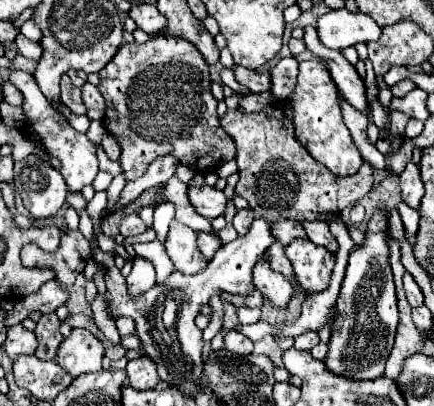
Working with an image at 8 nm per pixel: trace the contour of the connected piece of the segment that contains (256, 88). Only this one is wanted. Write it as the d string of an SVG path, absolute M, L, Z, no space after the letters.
M235 66L235 76L241 84L249 86L251 92L269 92L271 90L271 74L267 70L263 72L253 72L253 70L247 70L247 68L241 68L241 66Z

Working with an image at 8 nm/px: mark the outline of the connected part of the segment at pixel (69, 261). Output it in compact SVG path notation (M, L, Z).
M61 230L61 244L59 250L49 254L43 252L37 244L27 244L21 250L21 260L25 266L39 266L39 268L53 268L57 280L65 286L75 282L75 276L83 272L85 262L89 260L89 242L77 230Z

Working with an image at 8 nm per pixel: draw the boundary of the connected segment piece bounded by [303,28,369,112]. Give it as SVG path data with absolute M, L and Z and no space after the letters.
M305 28L303 40L305 40L307 48L325 62L333 82L337 84L339 92L343 92L343 96L349 100L349 104L353 104L359 112L367 112L369 102L367 102L367 96L365 96L365 84L359 78L355 66L351 66L347 62L343 52L333 50L333 48L325 48L323 42L319 40L319 36L317 36L317 28Z

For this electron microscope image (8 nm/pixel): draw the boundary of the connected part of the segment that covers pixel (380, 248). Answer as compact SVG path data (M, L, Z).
M377 212L369 220L365 242L349 256L331 324L329 352L325 356L325 366L335 376L351 380L375 380L383 376L399 320L393 274L387 260L387 240L387 212Z

